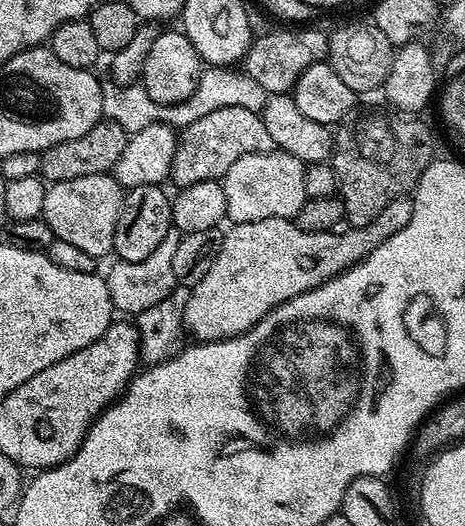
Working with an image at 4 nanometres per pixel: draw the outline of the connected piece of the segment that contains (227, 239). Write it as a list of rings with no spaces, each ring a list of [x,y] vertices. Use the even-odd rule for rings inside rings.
[[[411,195],[396,197],[376,216],[376,220],[367,226],[342,228],[337,232],[304,232],[297,221],[288,218],[269,218],[268,220],[252,220],[231,225],[222,236],[220,252],[213,262],[212,268],[196,285],[190,287],[188,304],[184,308],[182,321],[185,333],[198,342],[219,342],[225,338],[235,338],[248,332],[268,312],[272,312],[280,304],[324,284],[329,278],[343,274],[365,258],[380,244],[399,231],[412,218],[414,199]]]

